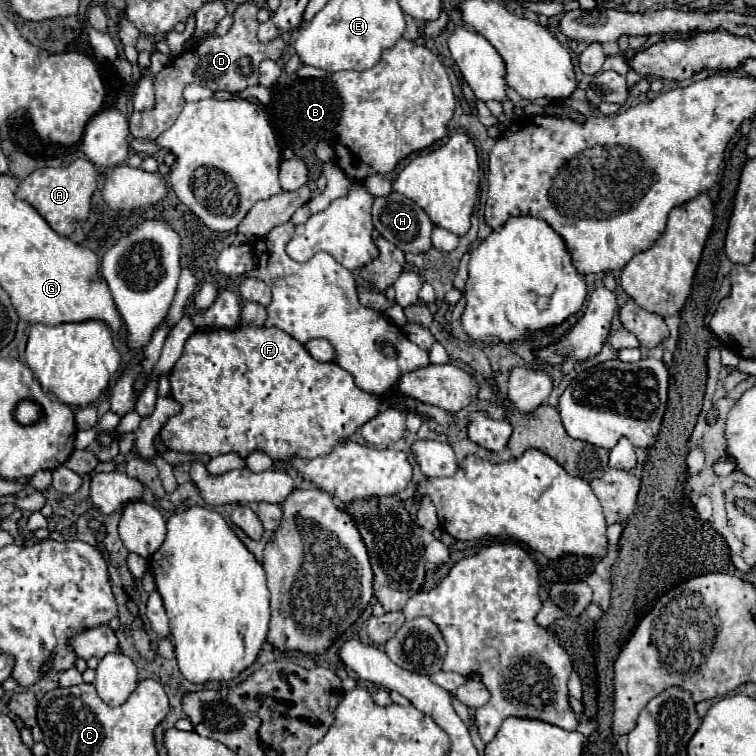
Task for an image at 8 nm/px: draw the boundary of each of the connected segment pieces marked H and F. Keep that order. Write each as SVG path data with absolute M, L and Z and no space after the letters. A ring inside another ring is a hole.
M391 192L387 196L373 200L373 226L385 240L395 244L403 252L419 254L419 252L431 250L431 234L435 224L431 222L431 218L425 214L423 208L419 208L413 200L397 192Z
M239 322L235 328L197 330L185 342L183 354L169 376L171 398L181 404L181 412L171 416L159 436L169 450L207 454L211 458L235 452L241 458L261 450L273 462L293 458L327 456L363 424L379 414L383 396L361 390L353 376L337 362L315 360L303 344L279 328L251 326Z

